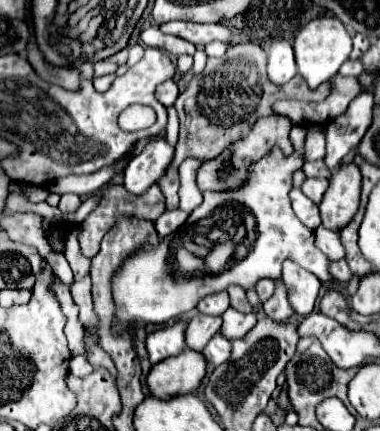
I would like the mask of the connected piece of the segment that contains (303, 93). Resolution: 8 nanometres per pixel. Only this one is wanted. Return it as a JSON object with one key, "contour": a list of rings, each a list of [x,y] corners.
{"contour":[[[255,42],[231,44],[221,58],[209,58],[205,70],[191,78],[187,88],[179,94],[179,98],[173,104],[179,114],[179,140],[177,140],[175,158],[167,170],[167,176],[163,176],[157,182],[165,196],[167,210],[179,208],[177,168],[185,158],[197,158],[197,160],[217,158],[227,146],[241,140],[259,118],[271,116],[273,114],[271,106],[277,100],[287,98],[287,100],[319,102],[327,98],[327,94],[329,94],[329,82],[311,90],[299,74],[291,78],[287,84],[275,86],[265,72],[265,52]]]}

